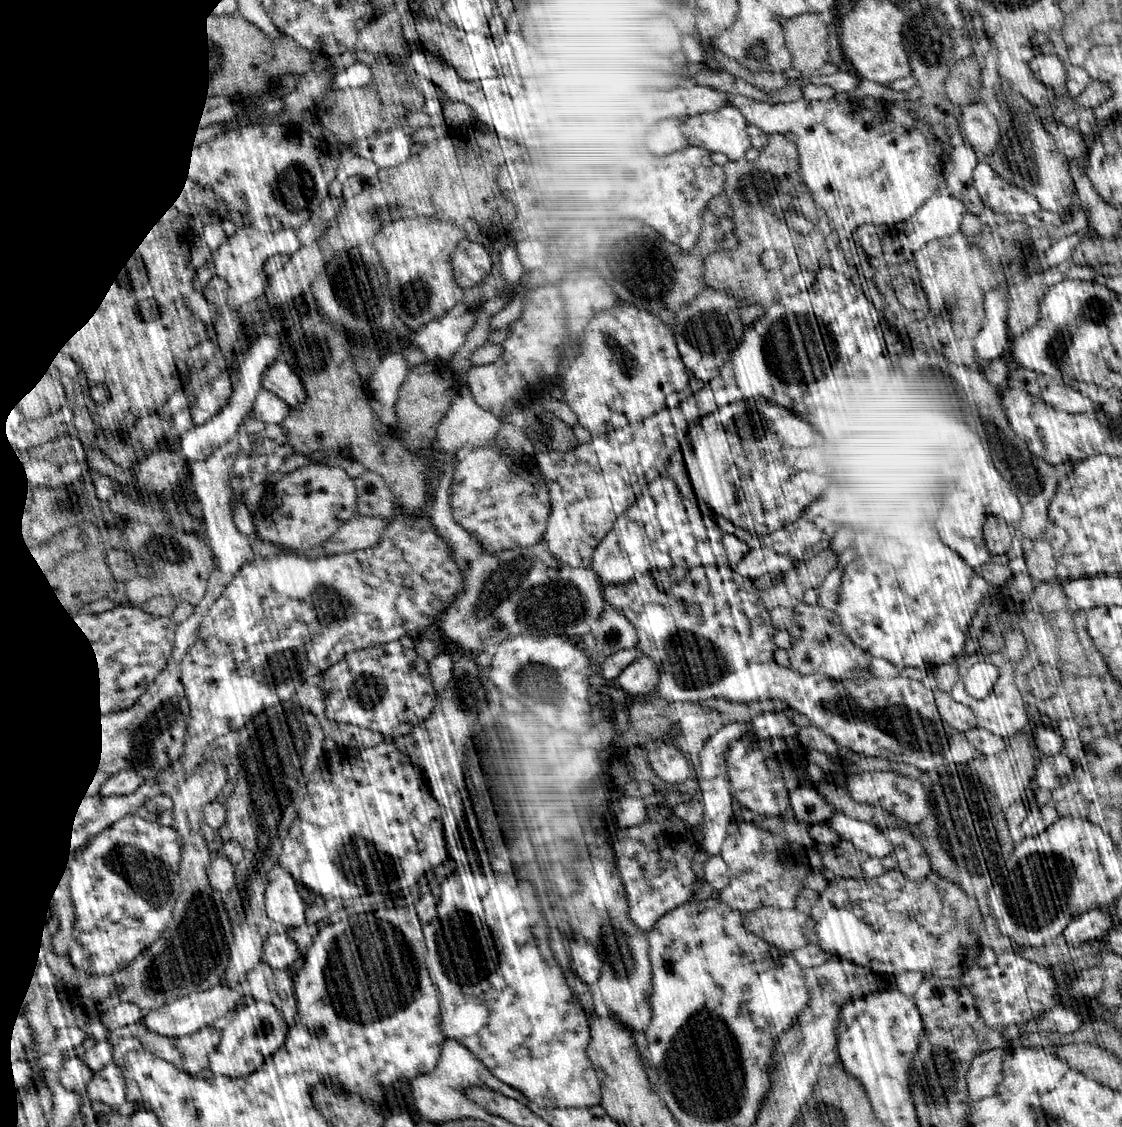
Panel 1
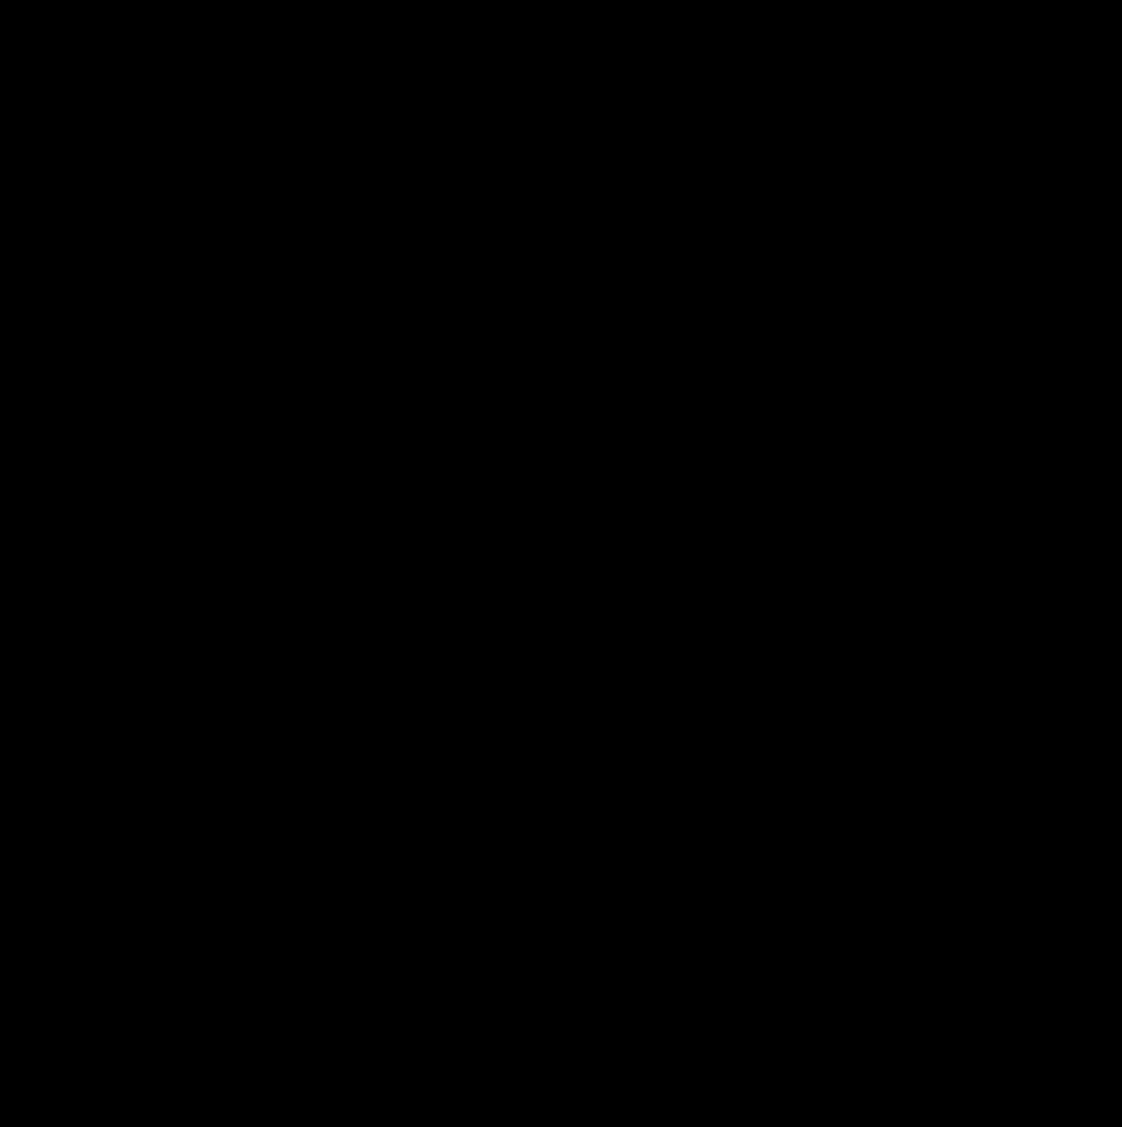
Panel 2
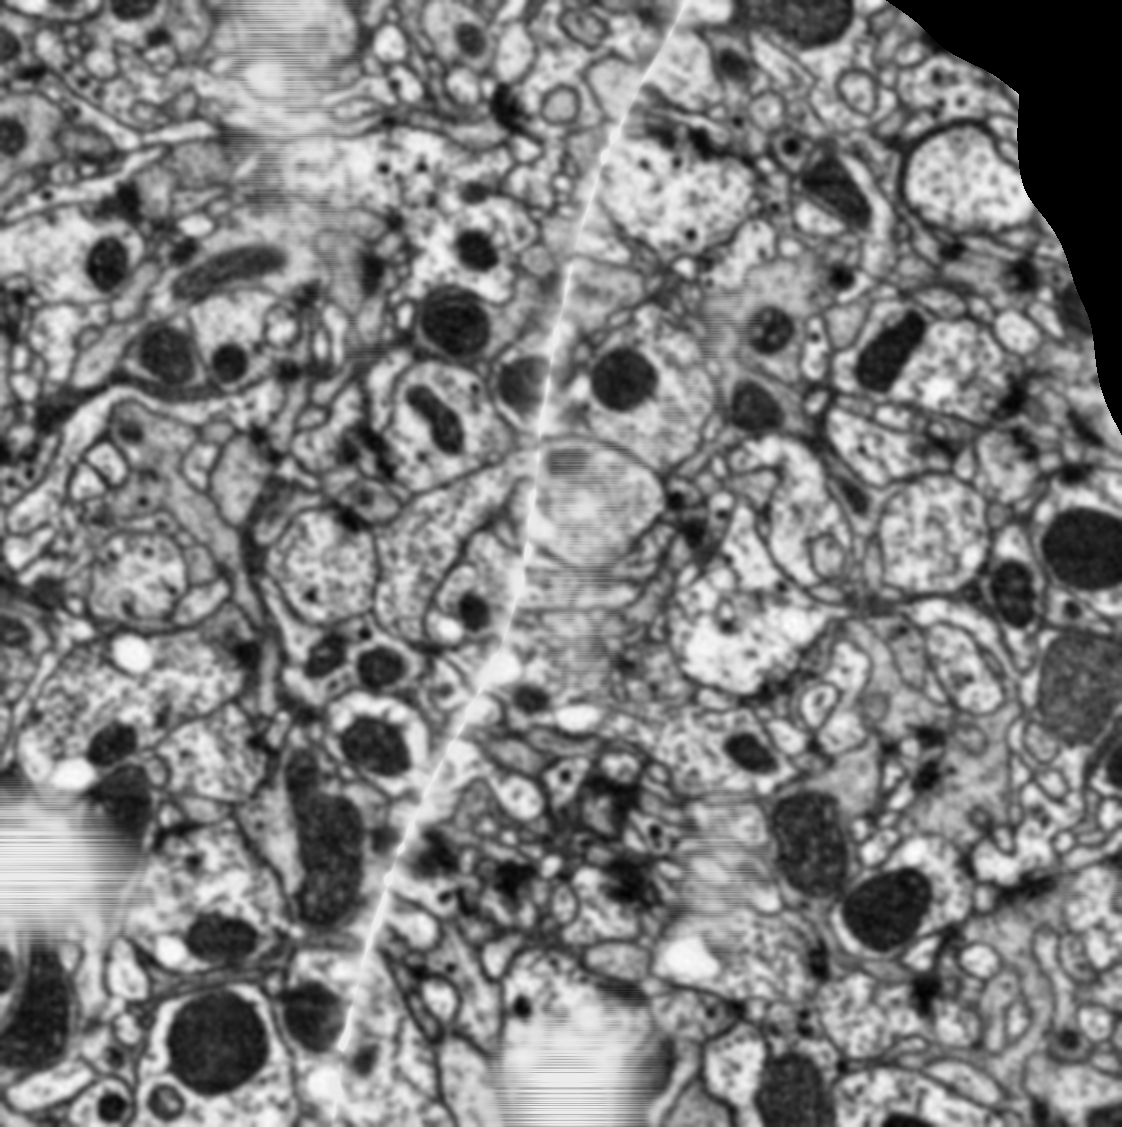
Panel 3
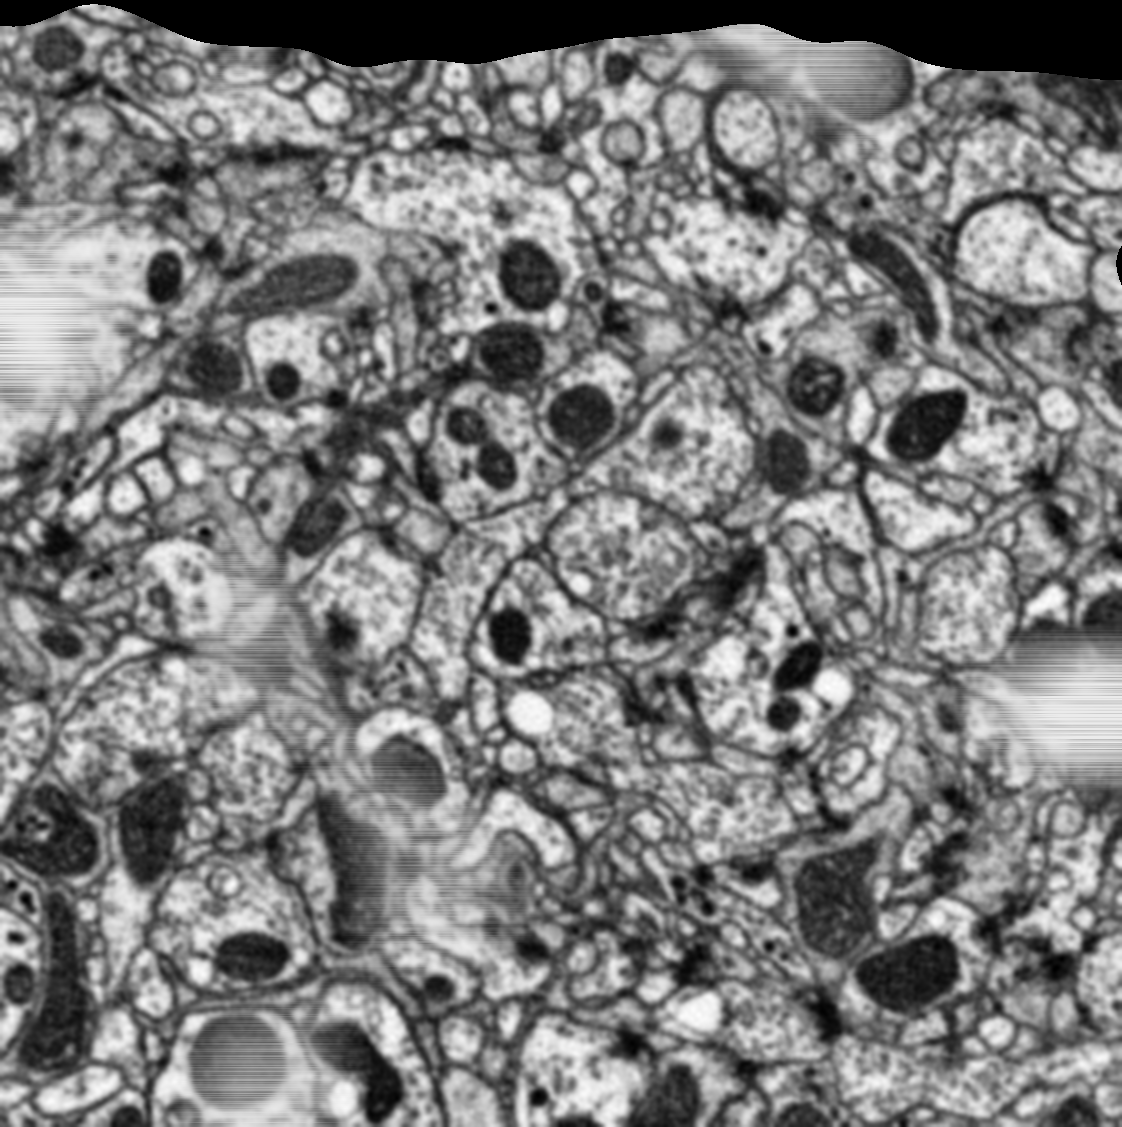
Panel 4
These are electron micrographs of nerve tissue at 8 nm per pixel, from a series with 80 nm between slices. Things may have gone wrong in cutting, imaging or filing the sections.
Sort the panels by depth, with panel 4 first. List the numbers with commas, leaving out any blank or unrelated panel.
4, 3, 1

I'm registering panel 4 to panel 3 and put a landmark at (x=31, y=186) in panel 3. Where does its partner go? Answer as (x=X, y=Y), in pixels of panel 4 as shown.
(x=90, y=196)

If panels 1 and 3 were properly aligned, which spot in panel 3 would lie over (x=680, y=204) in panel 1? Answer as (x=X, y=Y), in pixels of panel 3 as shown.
(x=491, y=261)

